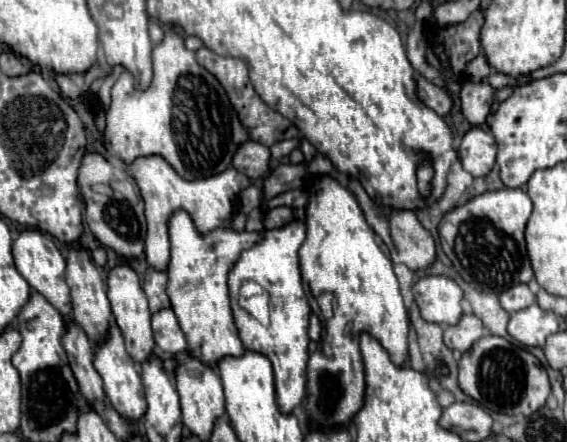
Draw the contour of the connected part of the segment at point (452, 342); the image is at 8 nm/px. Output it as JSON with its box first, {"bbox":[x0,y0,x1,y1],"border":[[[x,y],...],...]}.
{"bbox":[445,314,483,352],"border":[[[463,314],[459,324],[445,328],[445,344],[451,350],[467,352],[483,336],[483,322],[473,314]]]}

